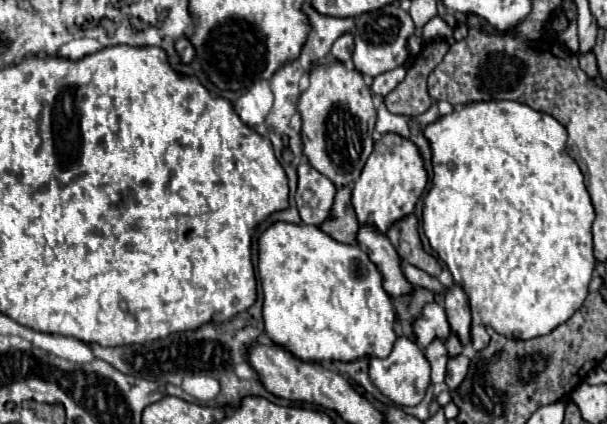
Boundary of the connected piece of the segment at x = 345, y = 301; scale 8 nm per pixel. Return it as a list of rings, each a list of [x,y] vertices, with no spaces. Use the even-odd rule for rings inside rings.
[[[273,222],[257,240],[259,280],[263,288],[263,322],[267,336],[301,360],[355,360],[361,356],[385,358],[395,342],[395,310],[381,286],[377,266],[353,244],[341,244],[319,226]]]

